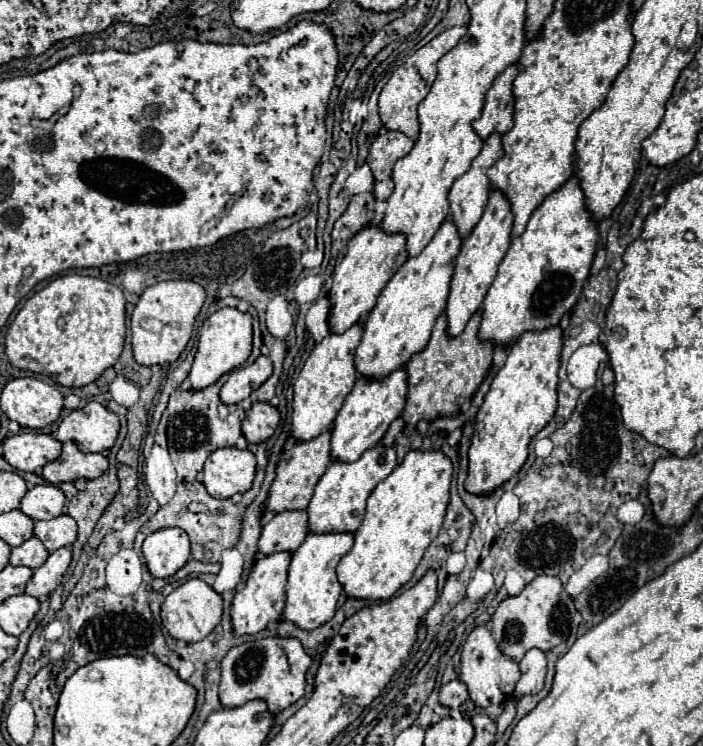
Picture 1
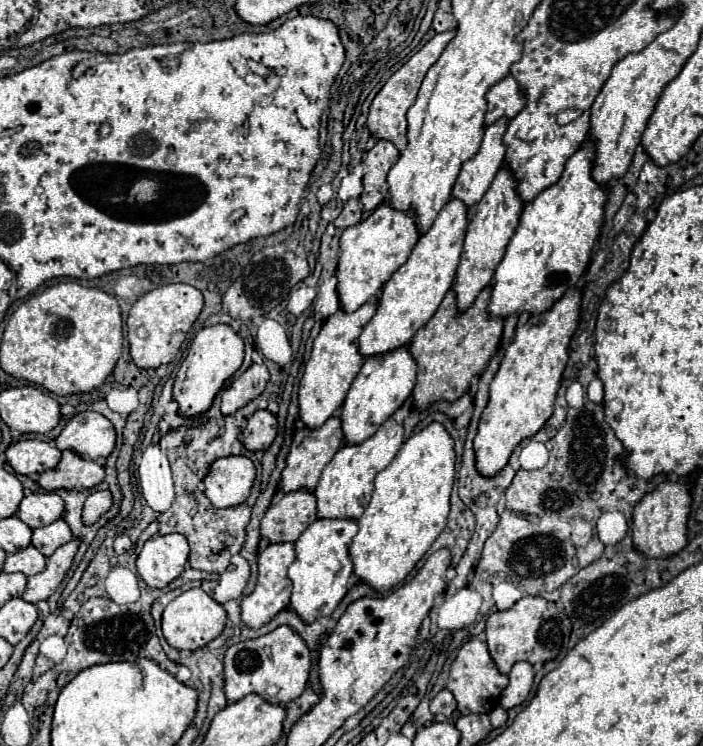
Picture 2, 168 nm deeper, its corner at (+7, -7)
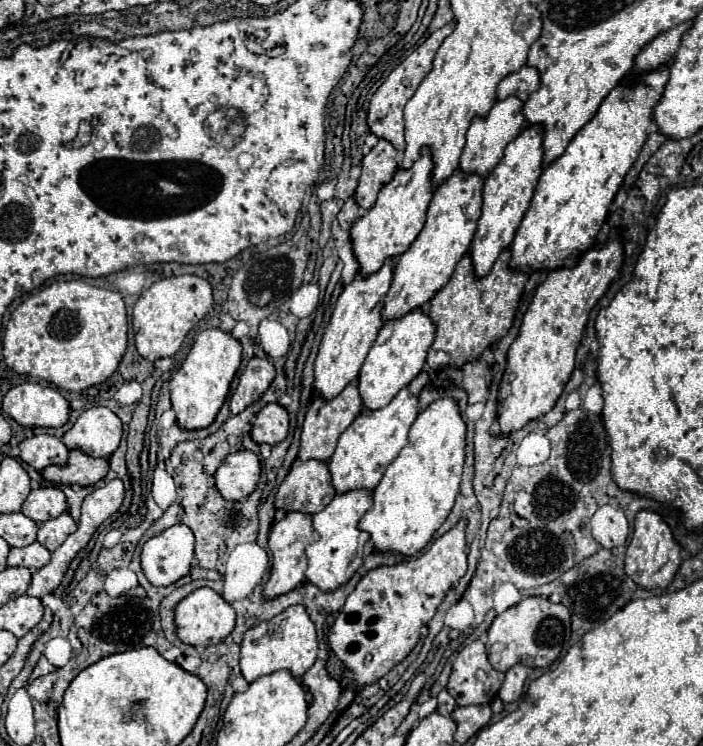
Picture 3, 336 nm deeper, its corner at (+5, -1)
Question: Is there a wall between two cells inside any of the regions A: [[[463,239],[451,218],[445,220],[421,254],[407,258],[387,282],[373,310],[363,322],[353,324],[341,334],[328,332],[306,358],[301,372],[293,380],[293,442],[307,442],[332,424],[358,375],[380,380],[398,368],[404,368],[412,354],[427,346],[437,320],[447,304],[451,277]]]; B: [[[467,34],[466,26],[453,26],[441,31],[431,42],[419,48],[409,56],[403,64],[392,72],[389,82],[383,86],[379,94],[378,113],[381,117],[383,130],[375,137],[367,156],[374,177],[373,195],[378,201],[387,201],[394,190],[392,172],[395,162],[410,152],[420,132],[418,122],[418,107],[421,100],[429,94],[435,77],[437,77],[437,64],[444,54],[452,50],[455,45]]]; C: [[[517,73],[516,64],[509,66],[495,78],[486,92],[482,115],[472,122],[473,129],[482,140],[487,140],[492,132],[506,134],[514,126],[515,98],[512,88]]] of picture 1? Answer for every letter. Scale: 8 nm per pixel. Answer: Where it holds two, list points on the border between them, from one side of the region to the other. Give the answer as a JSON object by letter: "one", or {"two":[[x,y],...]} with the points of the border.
{"A":{"two":[[363,322],[362,335],[354,351],[354,366],[358,374]]},"B":{"two":[[383,130],[401,131],[413,140]]},"C":"one"}

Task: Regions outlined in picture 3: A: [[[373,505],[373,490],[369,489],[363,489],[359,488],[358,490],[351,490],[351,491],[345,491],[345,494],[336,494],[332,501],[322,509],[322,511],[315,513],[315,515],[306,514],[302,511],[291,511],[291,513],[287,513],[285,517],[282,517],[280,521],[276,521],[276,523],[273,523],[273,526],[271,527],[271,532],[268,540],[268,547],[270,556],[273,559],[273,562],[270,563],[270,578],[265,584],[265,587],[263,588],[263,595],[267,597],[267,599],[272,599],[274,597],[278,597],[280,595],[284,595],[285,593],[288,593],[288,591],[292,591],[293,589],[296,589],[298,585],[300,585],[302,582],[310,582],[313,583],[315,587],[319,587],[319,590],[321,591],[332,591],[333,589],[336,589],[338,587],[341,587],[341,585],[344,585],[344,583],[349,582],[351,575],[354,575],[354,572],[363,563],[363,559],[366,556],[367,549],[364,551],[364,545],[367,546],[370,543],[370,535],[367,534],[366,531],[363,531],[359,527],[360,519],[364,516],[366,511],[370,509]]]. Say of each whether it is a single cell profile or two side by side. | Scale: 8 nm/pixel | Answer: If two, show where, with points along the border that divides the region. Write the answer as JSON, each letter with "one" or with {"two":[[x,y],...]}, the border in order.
{"A":{"two":[[313,516],[311,527],[317,538],[304,551],[307,558],[305,581]]}}

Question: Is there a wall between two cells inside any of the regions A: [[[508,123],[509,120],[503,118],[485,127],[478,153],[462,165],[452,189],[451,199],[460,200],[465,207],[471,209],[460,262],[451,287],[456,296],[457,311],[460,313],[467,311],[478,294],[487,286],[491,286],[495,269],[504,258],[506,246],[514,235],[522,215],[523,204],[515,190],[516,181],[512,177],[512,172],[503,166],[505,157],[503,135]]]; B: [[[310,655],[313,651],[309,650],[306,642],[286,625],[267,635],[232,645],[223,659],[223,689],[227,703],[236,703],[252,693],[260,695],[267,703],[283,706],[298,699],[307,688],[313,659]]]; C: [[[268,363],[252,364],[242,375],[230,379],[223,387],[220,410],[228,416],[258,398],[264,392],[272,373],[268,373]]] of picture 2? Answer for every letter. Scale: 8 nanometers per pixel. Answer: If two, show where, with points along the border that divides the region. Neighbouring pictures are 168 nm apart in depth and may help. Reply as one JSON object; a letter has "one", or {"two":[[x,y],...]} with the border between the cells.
{"A":{"two":[[502,165],[495,173],[485,193],[472,209]]},"B":"one","C":"one"}

